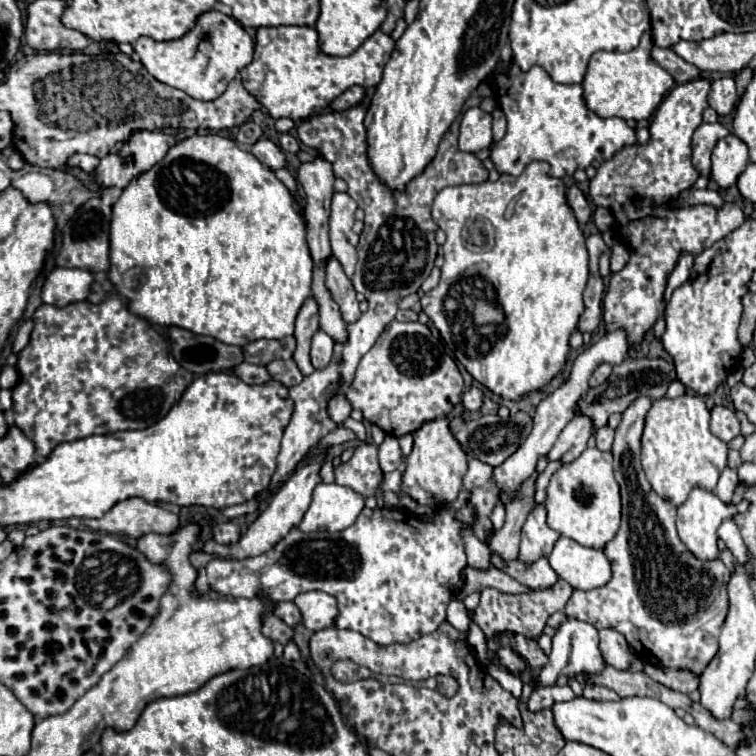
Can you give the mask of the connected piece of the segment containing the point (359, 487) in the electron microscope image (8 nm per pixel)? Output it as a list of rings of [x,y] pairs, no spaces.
[[[372,443],[358,445],[354,455],[344,465],[334,467],[338,485],[354,489],[362,497],[370,497],[382,483],[382,469],[378,465],[378,447]]]

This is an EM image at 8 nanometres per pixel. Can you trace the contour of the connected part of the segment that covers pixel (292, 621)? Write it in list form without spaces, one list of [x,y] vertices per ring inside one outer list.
[[[290,601],[276,603],[276,607],[274,607],[274,615],[280,617],[280,619],[282,619],[286,625],[290,625],[290,627],[296,627],[296,625],[300,623],[300,619],[302,619],[300,609],[298,609],[294,603],[290,603]]]

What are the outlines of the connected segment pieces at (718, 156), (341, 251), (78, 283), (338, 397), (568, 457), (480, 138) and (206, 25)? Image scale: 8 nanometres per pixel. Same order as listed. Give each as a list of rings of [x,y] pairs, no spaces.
[[[734,133],[720,139],[712,149],[712,177],[720,187],[730,187],[748,165],[748,147]]]
[[[334,193],[330,203],[330,247],[332,255],[342,263],[346,275],[352,277],[356,265],[358,235],[352,231],[356,201],[348,193]]]
[[[56,267],[42,287],[41,300],[50,305],[70,305],[70,301],[84,301],[92,281],[94,275],[86,269]]]
[[[338,389],[338,393],[334,395],[334,401],[330,401],[330,417],[334,417],[334,421],[336,421],[338,425],[342,425],[342,421],[348,419],[350,411],[352,411],[352,407],[350,407],[350,403],[344,399],[344,391]]]
[[[576,413],[574,419],[562,429],[556,445],[548,453],[548,459],[550,461],[560,459],[562,463],[574,461],[574,457],[578,457],[578,453],[582,453],[582,449],[586,449],[586,443],[592,433],[594,433],[592,419],[582,413]]]
[[[470,107],[460,121],[458,147],[468,153],[486,149],[492,141],[492,117],[480,107]]]
[[[206,11],[196,19],[194,27],[184,37],[162,43],[150,37],[140,37],[134,43],[134,51],[138,53],[146,71],[158,81],[176,87],[198,101],[214,101],[226,91],[236,73],[250,65],[254,41],[232,17],[220,11]]]

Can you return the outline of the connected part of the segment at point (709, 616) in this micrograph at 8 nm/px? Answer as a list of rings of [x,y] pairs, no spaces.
[[[640,397],[622,413],[622,421],[616,429],[616,437],[612,445],[614,477],[620,485],[620,497],[622,497],[620,529],[616,537],[608,541],[602,549],[612,565],[612,577],[606,585],[590,591],[574,589],[572,597],[566,603],[566,615],[586,621],[596,629],[614,629],[622,633],[628,645],[638,655],[638,659],[642,659],[644,663],[670,667],[670,669],[686,669],[686,671],[692,671],[694,675],[700,675],[706,669],[706,665],[712,661],[712,657],[718,653],[718,635],[728,613],[726,585],[730,581],[730,571],[720,559],[702,561],[702,559],[696,559],[686,549],[674,525],[676,507],[670,501],[658,497],[644,475],[644,469],[640,465],[640,437],[642,437],[642,425],[646,419],[646,409],[650,409],[650,405],[652,401],[648,397]]]

